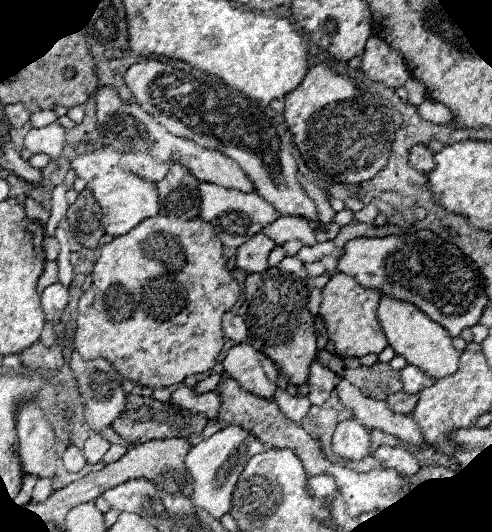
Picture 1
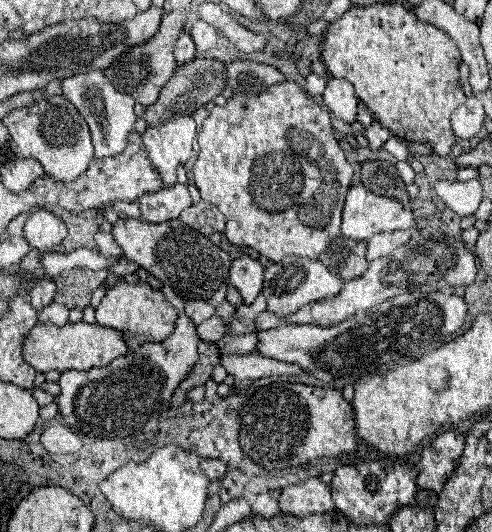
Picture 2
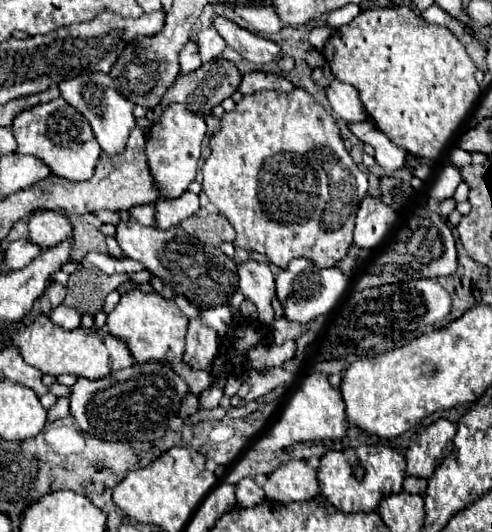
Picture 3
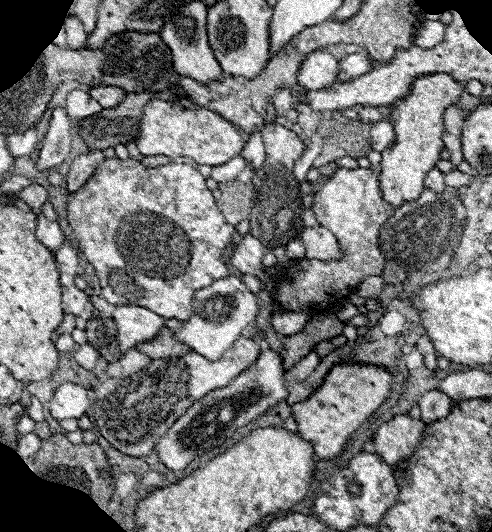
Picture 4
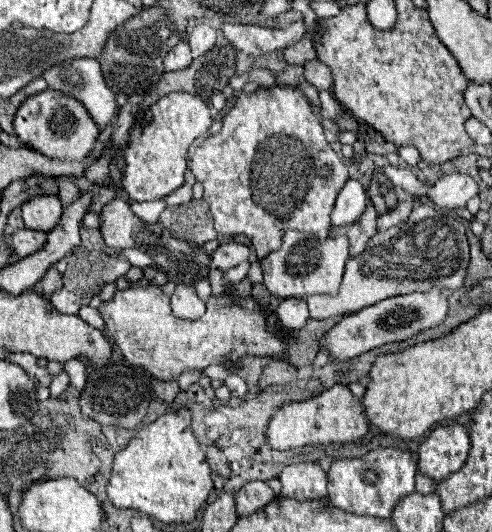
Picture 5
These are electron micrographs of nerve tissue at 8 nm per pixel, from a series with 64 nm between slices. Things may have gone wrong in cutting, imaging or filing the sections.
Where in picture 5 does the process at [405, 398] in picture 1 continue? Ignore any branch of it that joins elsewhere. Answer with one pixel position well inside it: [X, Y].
[51, 281]

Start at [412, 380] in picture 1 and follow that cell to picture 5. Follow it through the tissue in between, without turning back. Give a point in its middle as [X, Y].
[65, 303]

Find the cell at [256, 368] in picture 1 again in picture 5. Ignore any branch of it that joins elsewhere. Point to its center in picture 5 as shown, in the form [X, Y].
[182, 195]

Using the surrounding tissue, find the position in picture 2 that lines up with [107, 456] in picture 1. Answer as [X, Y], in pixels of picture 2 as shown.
[189, 38]

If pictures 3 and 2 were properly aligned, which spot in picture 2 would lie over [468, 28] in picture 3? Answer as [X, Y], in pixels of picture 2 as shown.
[459, 21]

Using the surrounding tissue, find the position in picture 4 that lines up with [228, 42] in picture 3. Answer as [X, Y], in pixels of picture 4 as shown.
[69, 117]

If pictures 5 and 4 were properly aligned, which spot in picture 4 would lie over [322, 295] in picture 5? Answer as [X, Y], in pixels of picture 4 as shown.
[227, 346]

